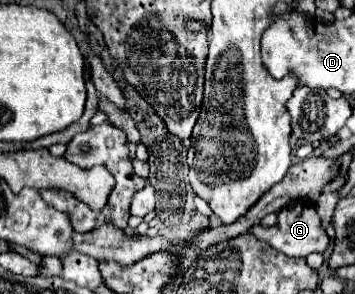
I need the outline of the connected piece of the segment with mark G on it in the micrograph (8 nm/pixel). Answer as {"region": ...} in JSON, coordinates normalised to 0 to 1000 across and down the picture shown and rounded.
{"region":[[[828,690],[789,711],[772,772],[721,765],[710,772],[710,799],[817,874],[862,874],[885,854],[907,861],[930,820],[901,779],[901,745],[879,690]]]}

